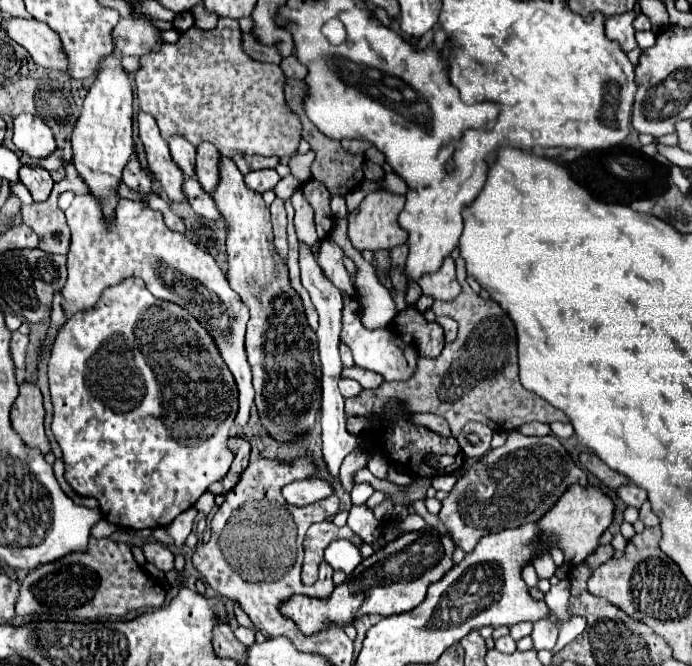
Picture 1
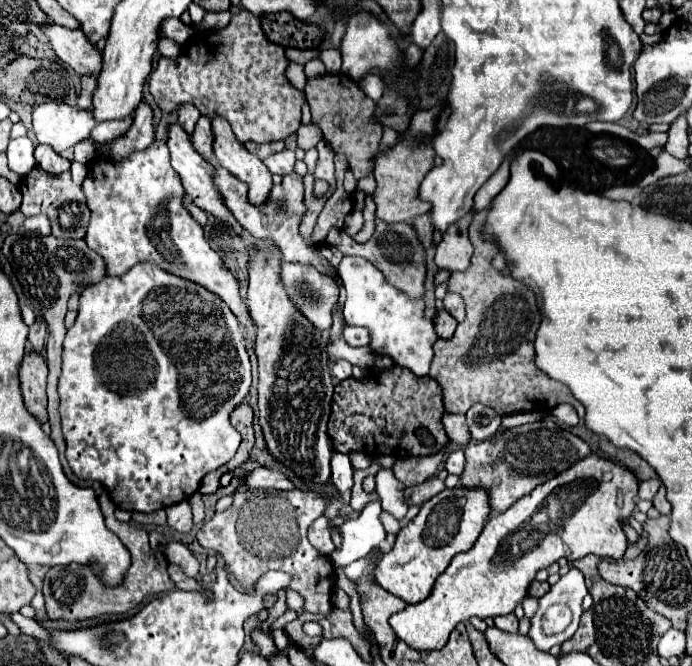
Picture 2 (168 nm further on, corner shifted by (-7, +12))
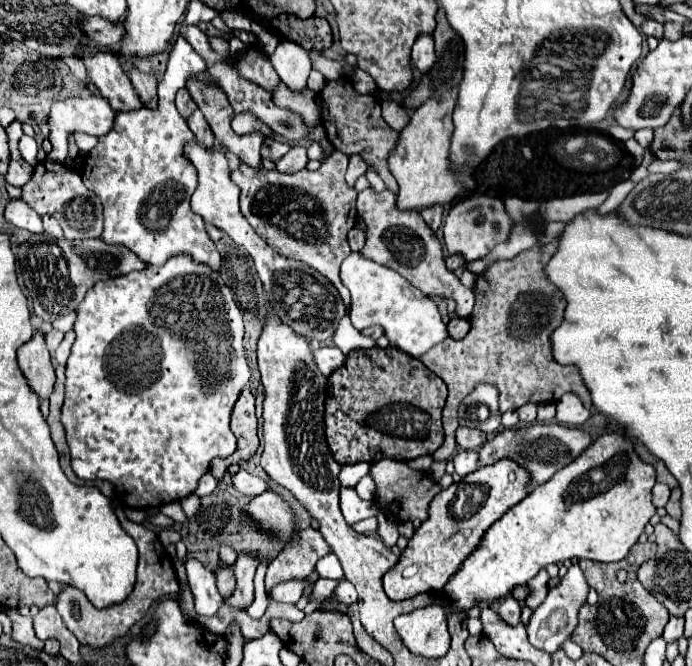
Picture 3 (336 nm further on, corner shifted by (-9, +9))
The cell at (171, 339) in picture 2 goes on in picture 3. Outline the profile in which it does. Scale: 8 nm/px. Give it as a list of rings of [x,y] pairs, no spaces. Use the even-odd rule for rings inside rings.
[[[189,253],[171,255],[163,265],[147,265],[143,271],[131,271],[127,275],[97,283],[85,295],[85,299],[77,307],[75,321],[77,339],[71,349],[71,357],[67,361],[67,383],[65,383],[65,403],[61,411],[61,423],[65,427],[67,445],[71,451],[71,467],[77,477],[93,481],[107,479],[115,485],[115,493],[119,503],[133,509],[151,509],[161,507],[165,503],[181,501],[193,493],[197,481],[209,471],[209,463],[215,457],[227,457],[235,451],[235,435],[229,429],[229,417],[233,405],[239,397],[239,391],[247,387],[251,369],[243,355],[243,315],[233,299],[231,289],[223,283],[219,271],[211,269],[205,263],[197,263]]]

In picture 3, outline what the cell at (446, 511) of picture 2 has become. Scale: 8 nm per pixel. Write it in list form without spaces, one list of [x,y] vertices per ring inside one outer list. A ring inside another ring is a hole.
[[[511,459],[479,467],[459,483],[443,489],[431,503],[431,515],[411,537],[393,571],[383,577],[385,593],[393,601],[415,597],[423,591],[441,591],[461,563],[477,549],[485,531],[529,493],[531,473]]]

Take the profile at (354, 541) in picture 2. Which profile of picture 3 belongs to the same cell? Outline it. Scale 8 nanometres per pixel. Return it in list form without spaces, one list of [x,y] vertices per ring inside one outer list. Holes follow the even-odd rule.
[[[381,511],[377,513],[377,519],[379,519],[377,533],[381,535],[381,539],[383,539],[383,543],[387,547],[393,547],[397,543],[397,539],[399,539],[399,533],[397,533],[399,523],[395,523],[395,519],[387,519],[387,515],[383,515]]]

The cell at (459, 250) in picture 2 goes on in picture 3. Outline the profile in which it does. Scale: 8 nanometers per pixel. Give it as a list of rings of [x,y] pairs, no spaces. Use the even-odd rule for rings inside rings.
[[[473,195],[465,201],[457,201],[447,219],[445,219],[445,227],[443,227],[443,239],[445,239],[445,247],[447,253],[455,255],[463,255],[467,263],[485,257],[495,245],[505,243],[511,235],[515,227],[515,221],[509,217],[509,213],[505,211],[505,203],[501,197],[489,197],[489,195]]]

